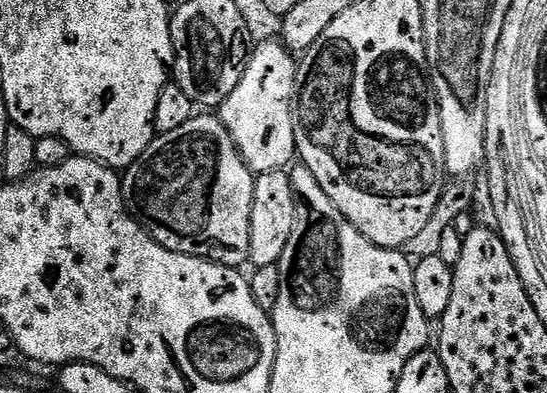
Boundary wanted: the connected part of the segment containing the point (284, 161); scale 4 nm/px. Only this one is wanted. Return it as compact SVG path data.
M279 40L276 41L264 41L251 50L238 87L234 87L218 110L220 122L228 129L237 151L244 156L253 174L287 170L297 156L292 111L293 98L298 93L298 61Z

